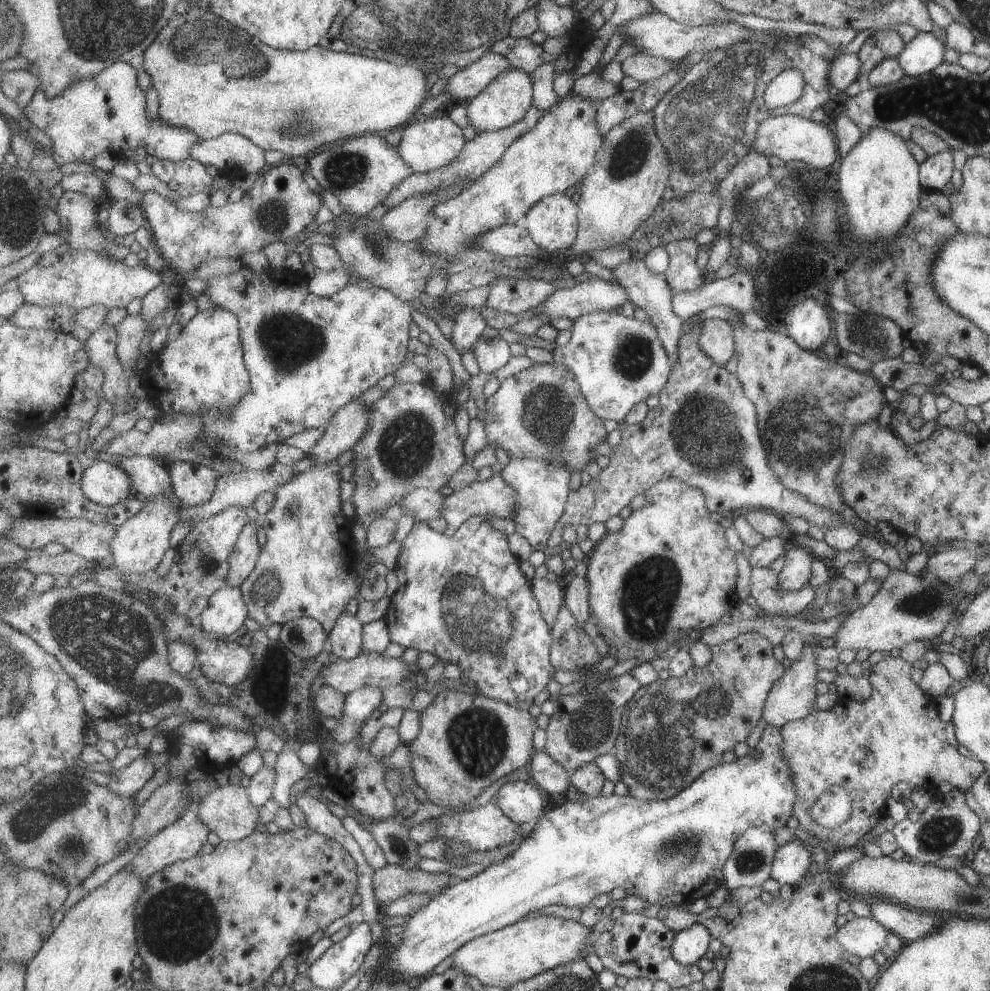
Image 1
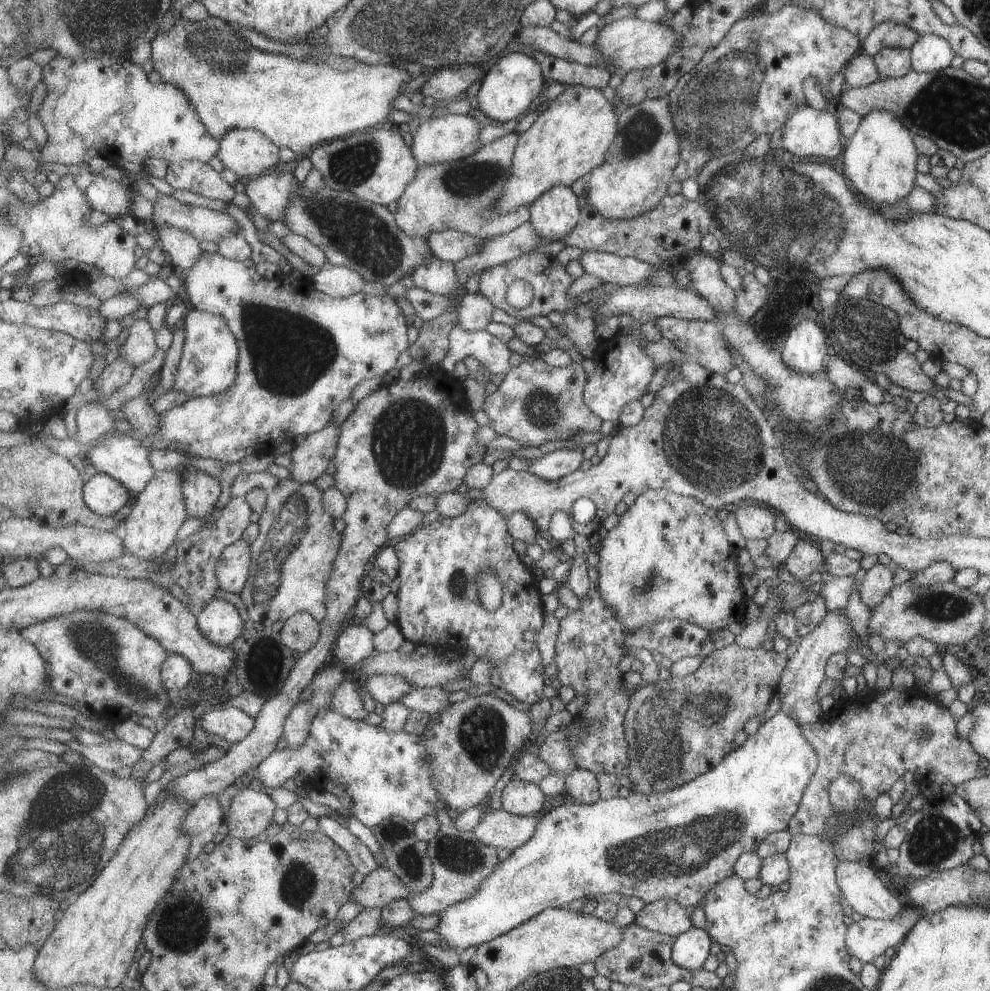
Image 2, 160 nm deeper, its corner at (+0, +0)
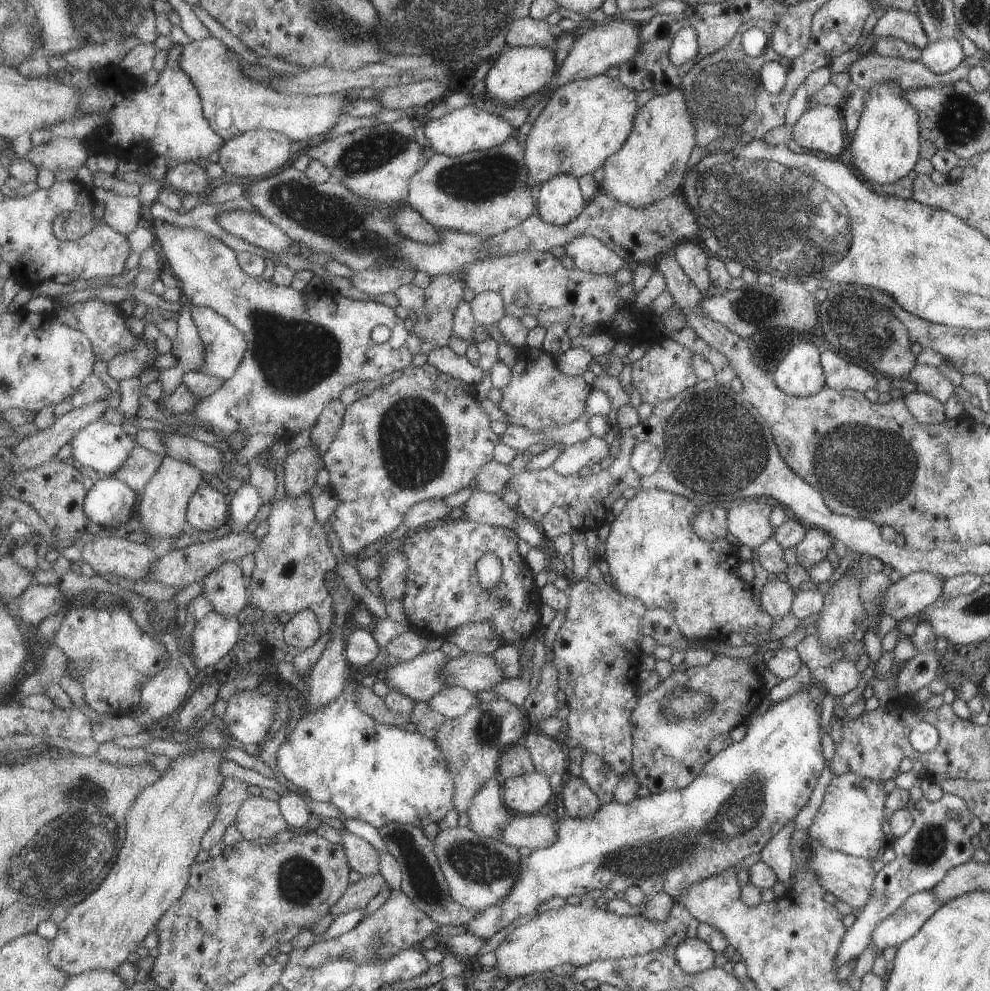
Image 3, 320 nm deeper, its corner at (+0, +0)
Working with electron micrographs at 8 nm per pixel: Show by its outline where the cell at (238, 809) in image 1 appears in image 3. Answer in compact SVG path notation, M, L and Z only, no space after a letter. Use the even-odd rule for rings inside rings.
M261 795L250 796L243 806L241 806L240 814L237 816L236 829L241 833L242 837L249 841L269 841L278 833L286 831L289 828L287 820L280 806L280 802L267 800Z

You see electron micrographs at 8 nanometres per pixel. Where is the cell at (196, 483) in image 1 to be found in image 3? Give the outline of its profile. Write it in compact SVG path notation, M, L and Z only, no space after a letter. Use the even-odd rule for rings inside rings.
M206 484L189 500L188 524L198 531L217 530L229 523L229 513L225 494Z

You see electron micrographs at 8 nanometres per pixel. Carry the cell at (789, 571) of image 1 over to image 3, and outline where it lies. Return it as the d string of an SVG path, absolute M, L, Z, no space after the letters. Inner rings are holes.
M808 528L803 539L794 548L796 564L809 570L813 564L823 561L827 550L831 548L831 540L823 530Z

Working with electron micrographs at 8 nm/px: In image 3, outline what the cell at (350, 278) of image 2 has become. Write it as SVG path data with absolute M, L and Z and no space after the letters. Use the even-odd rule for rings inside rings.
M395 266L387 270L355 271L348 279L353 288L375 297L390 292L396 294L401 286L414 283L415 276L415 270L403 270Z

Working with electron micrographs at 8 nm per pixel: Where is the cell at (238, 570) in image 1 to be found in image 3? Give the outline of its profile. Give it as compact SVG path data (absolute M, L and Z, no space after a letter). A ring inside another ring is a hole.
M225 562L204 579L202 595L225 618L236 618L250 604L241 562Z

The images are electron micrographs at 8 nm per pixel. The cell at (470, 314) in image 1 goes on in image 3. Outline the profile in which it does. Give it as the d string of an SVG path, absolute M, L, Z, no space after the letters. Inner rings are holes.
M494 291L477 293L471 303L471 312L476 320L476 325L492 327L506 316L503 296Z

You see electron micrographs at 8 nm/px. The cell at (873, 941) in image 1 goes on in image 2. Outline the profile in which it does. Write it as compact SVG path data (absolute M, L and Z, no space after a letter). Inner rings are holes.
M904 903L903 910L893 920L863 917L853 922L845 942L849 956L862 964L872 962L889 946L899 946L917 920L920 919L915 908Z

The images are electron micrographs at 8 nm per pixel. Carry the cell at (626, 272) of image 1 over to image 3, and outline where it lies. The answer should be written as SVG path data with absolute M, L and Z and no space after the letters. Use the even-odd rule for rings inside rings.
M593 236L575 238L565 249L566 255L573 259L576 268L585 272L613 275L628 265L601 240Z

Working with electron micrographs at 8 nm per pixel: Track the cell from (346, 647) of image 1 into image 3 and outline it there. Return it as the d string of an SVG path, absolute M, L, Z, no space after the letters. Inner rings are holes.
M351 628L346 636L345 658L353 667L367 666L383 651L370 630Z

